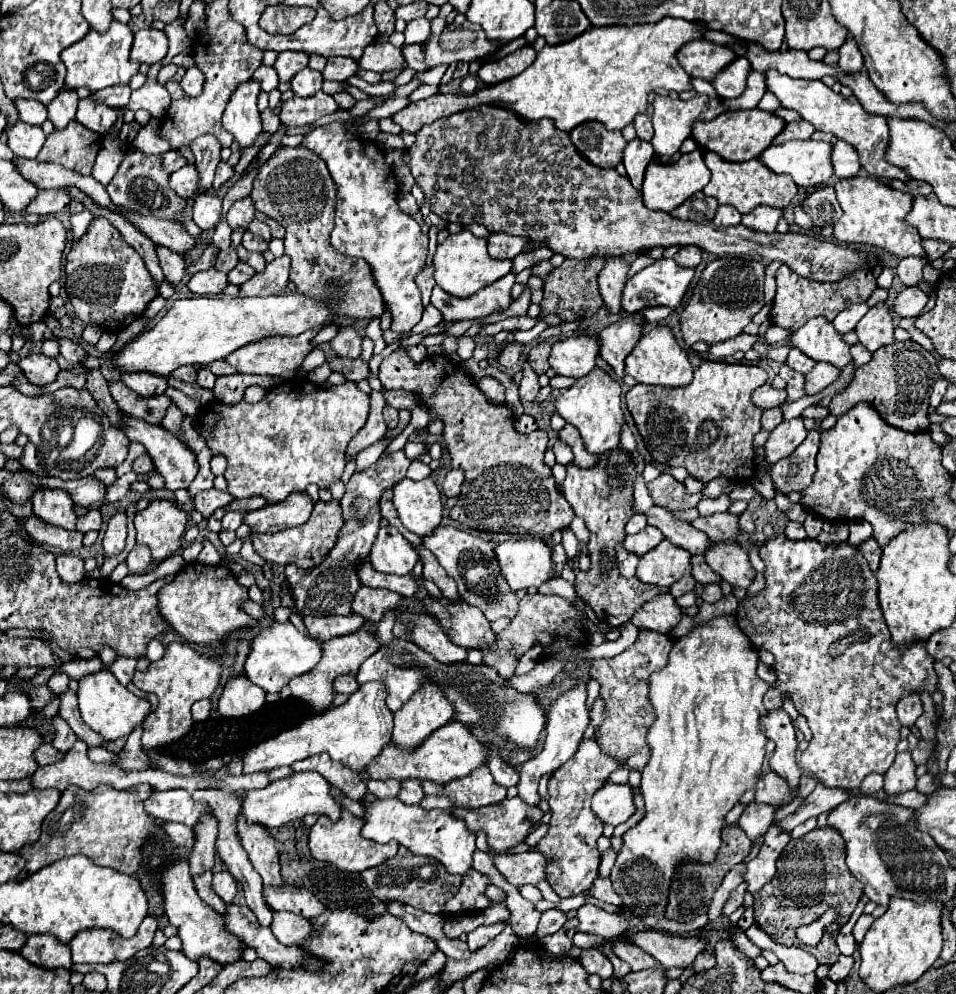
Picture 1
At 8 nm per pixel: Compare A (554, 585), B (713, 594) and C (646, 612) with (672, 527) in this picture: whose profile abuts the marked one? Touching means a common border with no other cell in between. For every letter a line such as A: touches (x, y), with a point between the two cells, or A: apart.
A: apart
B: apart
C: apart

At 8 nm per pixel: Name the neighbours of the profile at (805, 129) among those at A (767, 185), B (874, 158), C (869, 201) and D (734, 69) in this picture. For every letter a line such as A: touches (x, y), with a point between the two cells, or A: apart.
A: apart
B: touches (809, 122)
C: apart
D: apart

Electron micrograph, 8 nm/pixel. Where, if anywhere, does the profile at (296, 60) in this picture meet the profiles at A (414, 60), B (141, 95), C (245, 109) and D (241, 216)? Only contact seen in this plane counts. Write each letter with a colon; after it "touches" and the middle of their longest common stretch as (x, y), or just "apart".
A: apart
B: apart
C: apart
D: apart

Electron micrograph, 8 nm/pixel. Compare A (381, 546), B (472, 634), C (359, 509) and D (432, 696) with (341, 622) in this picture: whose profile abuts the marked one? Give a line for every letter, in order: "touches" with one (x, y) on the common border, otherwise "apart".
A: apart
B: apart
C: touches (328, 614)
D: apart

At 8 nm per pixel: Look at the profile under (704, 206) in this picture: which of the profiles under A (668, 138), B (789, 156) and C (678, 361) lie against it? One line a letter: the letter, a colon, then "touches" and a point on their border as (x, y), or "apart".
A: apart
B: apart
C: apart

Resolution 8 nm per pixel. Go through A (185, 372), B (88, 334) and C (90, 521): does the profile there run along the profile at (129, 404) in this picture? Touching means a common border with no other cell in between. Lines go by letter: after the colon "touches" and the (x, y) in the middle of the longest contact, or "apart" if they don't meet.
A: apart
B: apart
C: apart

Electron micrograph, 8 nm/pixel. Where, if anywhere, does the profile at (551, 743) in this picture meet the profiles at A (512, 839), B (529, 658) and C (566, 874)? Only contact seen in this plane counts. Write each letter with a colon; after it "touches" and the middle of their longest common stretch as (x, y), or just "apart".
A: touches (526, 801)
B: apart
C: touches (570, 757)

